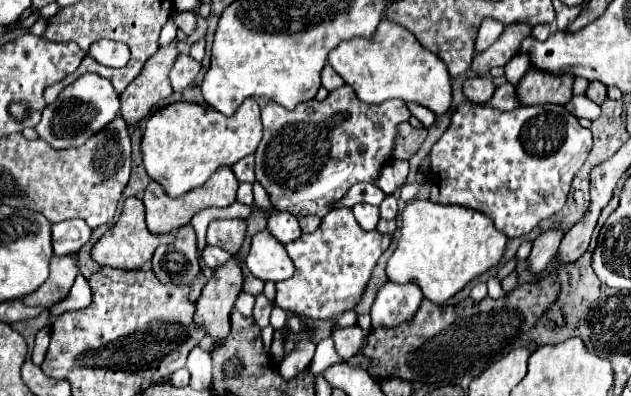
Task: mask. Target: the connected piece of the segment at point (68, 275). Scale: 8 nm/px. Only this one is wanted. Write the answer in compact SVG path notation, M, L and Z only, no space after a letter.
M52 256L48 280L38 290L24 296L22 302L26 306L40 304L44 308L50 308L54 302L62 300L70 292L76 276L78 276L78 266L70 256Z

